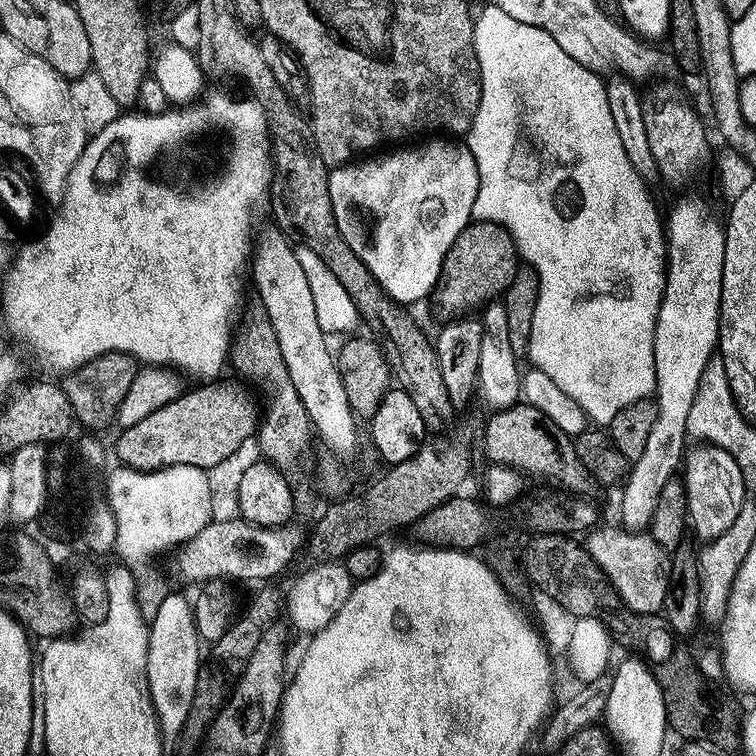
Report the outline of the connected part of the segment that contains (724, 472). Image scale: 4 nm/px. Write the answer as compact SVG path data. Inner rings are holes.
M698 444L687 451L684 459L685 476L683 485L687 494L688 514L692 530L695 530L701 543L708 543L730 530L741 513L745 498L745 482L741 467L734 456L721 447Z

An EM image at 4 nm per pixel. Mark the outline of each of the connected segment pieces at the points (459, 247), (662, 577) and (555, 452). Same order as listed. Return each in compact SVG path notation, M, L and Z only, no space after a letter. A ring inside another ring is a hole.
M473 219L454 238L454 246L442 262L440 280L434 289L434 301L448 318L464 318L475 310L503 297L522 267L516 237L503 223L495 220Z
M601 527L588 536L586 549L592 555L592 560L604 572L604 577L612 583L627 608L643 616L663 613L671 584L673 557L669 549L662 547L651 534L615 527Z
M519 402L512 408L493 411L484 428L484 452L492 464L504 464L521 474L549 476L552 480L565 480L572 484L585 475L576 453L573 437L541 414L534 406Z

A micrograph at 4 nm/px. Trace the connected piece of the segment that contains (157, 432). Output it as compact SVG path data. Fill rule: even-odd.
M212 382L207 386L196 386L193 392L181 391L168 405L147 415L137 425L123 429L116 440L116 456L121 465L134 468L140 472L158 471L172 466L196 466L213 470L223 460L228 460L248 439L258 432L258 404L248 397L249 389L243 383L220 384Z

